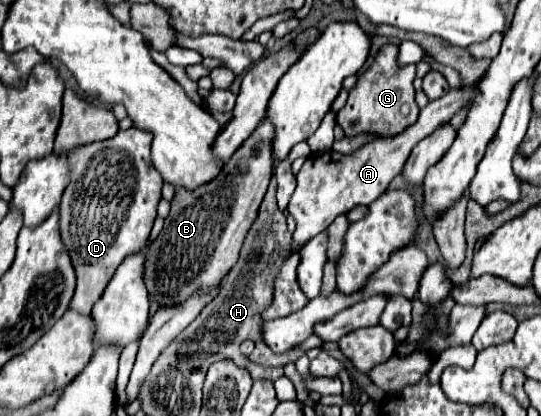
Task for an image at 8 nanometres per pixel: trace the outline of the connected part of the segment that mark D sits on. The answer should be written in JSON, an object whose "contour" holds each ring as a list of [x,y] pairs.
{"contour":[[[131,127],[127,131],[119,131],[111,139],[87,143],[69,151],[71,183],[65,189],[59,205],[61,237],[73,259],[73,267],[77,273],[77,289],[69,309],[81,311],[85,315],[91,313],[93,305],[103,295],[103,289],[107,287],[109,279],[113,277],[121,261],[127,255],[139,253],[147,243],[153,221],[157,217],[157,203],[161,201],[161,187],[163,187],[163,179],[157,173],[157,169],[153,169],[149,157],[151,141],[153,141],[153,133],[145,133],[143,129]]]}

